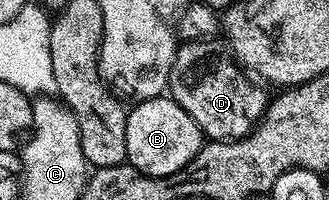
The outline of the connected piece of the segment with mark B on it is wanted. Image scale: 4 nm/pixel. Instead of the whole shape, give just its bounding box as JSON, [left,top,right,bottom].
[126,99,204,179]

